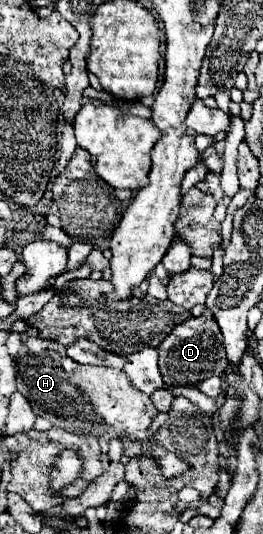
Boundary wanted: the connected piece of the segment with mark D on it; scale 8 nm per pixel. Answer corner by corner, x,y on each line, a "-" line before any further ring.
209,308
199,318
189,318
185,324
177,324
171,334
165,336
165,340
159,344
159,370
163,376
163,382
171,386
191,386
211,376
221,376
225,372
225,366
229,360
225,360
225,348
221,340
221,330
217,328
217,322
213,316
209,316

